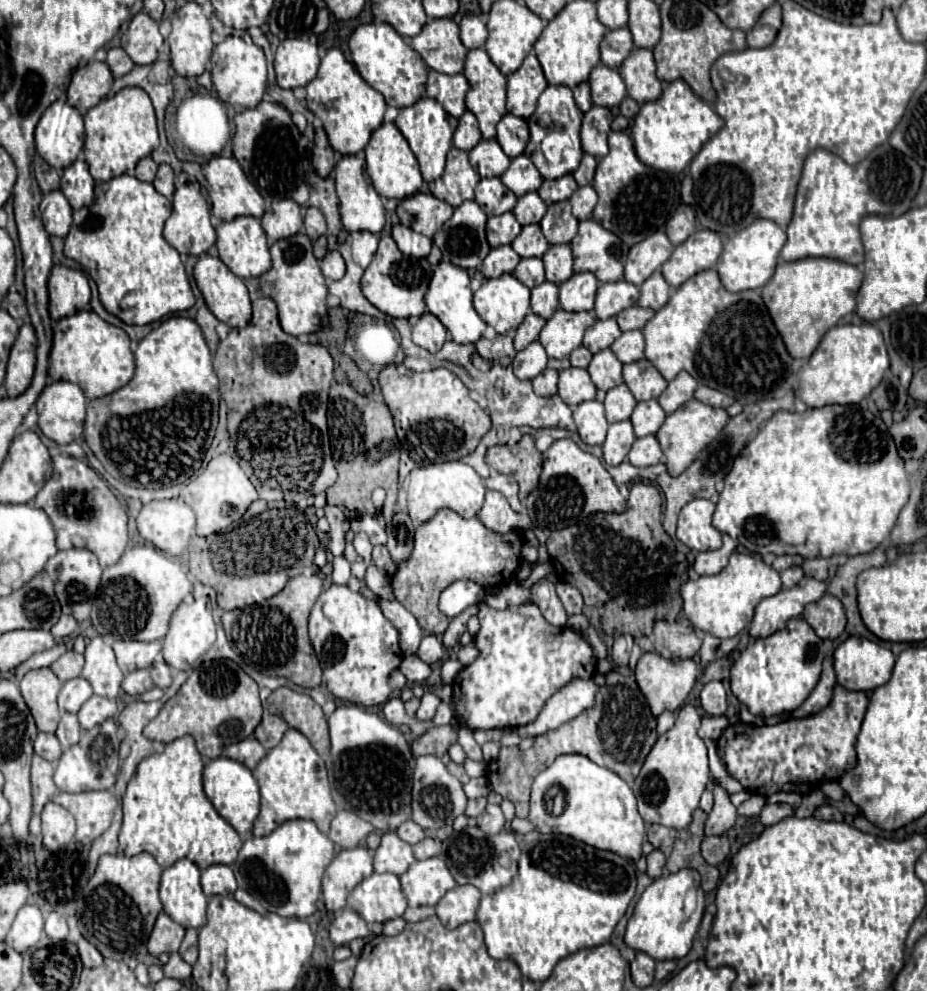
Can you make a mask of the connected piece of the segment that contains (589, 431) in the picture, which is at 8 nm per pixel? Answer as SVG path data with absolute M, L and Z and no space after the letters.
M583 401L573 409L573 419L577 425L577 433L587 445L601 445L607 433L607 419L603 411L603 403L599 401Z

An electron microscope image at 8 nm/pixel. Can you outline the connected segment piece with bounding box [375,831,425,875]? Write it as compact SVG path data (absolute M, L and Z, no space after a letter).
M385 833L381 837L381 845L375 851L375 871L377 873L393 873L393 875L403 875L411 863L415 861L425 861L425 859L415 859L413 847L397 837L397 833Z

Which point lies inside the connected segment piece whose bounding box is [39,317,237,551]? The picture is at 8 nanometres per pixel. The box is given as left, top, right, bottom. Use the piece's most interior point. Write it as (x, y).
(152, 434)

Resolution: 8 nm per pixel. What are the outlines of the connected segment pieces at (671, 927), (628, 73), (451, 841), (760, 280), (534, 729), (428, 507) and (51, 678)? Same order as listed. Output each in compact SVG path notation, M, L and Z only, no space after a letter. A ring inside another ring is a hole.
M681 869L677 873L669 873L665 877L655 879L639 897L635 911L627 923L625 943L635 951L647 953L655 961L681 959L691 949L701 917L703 917L703 891L699 889L699 873L693 869ZM691 887L697 887L697 909L693 913L687 913L685 895Z
M633 49L619 69L627 93L639 105L655 101L661 95L661 81L655 77L655 61L651 49Z
M465 827L463 831L453 833L449 839L443 841L439 857L445 861L449 873L459 885L471 883L475 885L483 895L495 893L501 887L509 885L513 875L517 873L517 861L519 861L521 849L515 839L513 831L501 831L497 835L481 833L479 827Z
M757 219L753 225L741 229L735 237L731 237L723 245L723 253L717 261L717 273L727 291L745 291L745 289L759 289L763 287L775 271L779 251L785 243L785 231L769 219Z
M571 681L565 685L565 689L559 689L547 703L545 709L541 709L539 717L531 721L529 725L521 725L515 729L519 737L539 737L545 735L567 721L579 717L585 709L591 709L595 705L597 685L589 681Z
M447 461L447 463L419 467L419 469L413 469L409 475L407 507L409 507L409 515L415 525L429 521L443 507L453 509L465 519L475 517L483 505L483 497L485 497L483 479L475 473L473 467L461 461Z
M35 669L29 671L21 679L21 695L33 713L39 731L55 733L59 723L57 711L57 693L61 689L61 681L53 675L51 669Z

